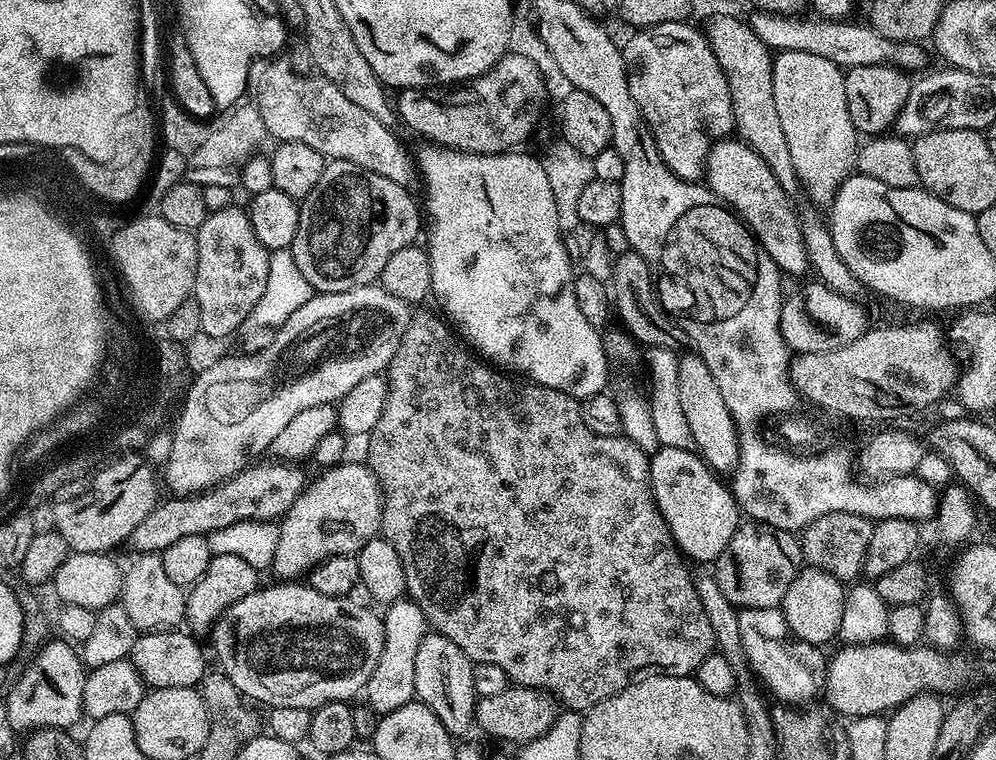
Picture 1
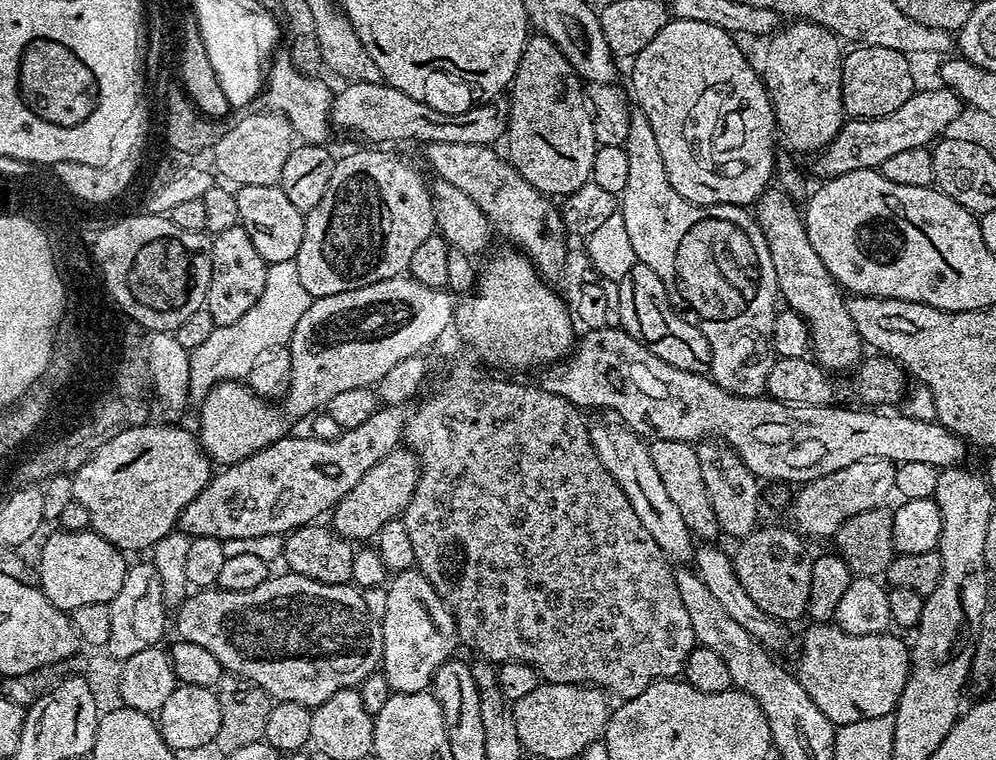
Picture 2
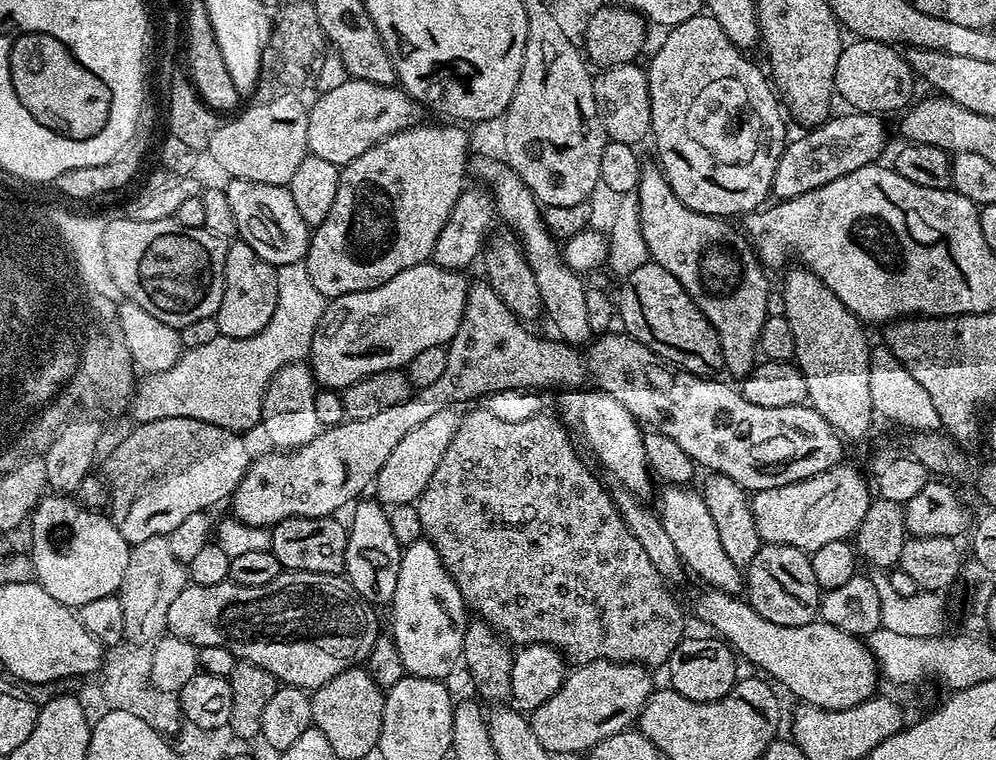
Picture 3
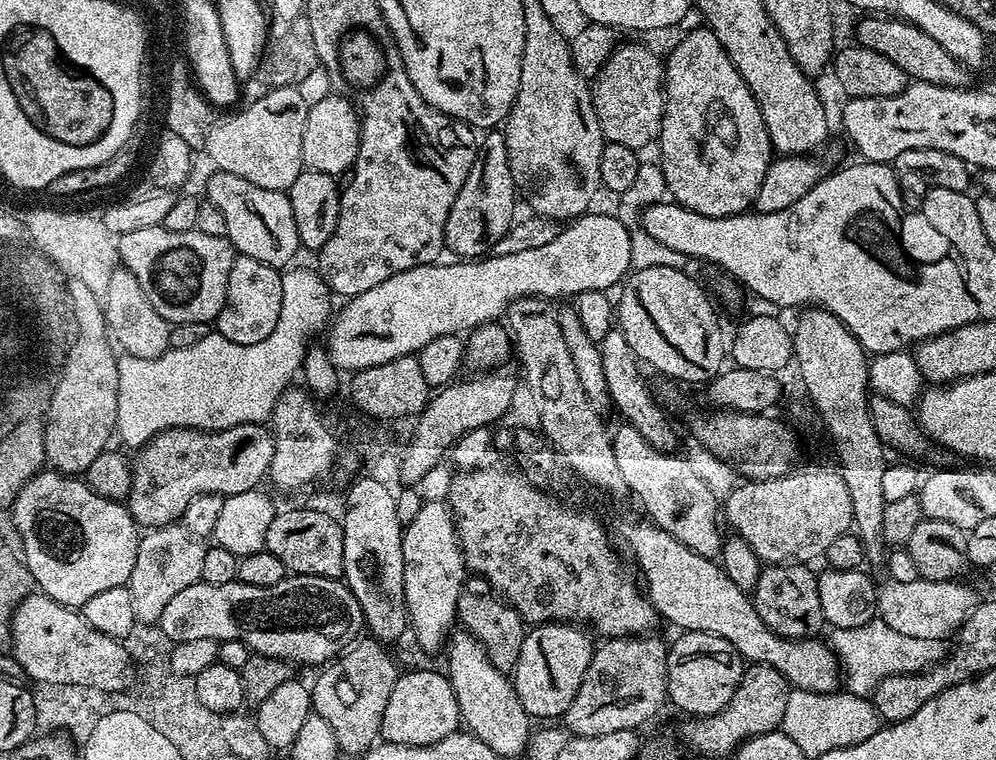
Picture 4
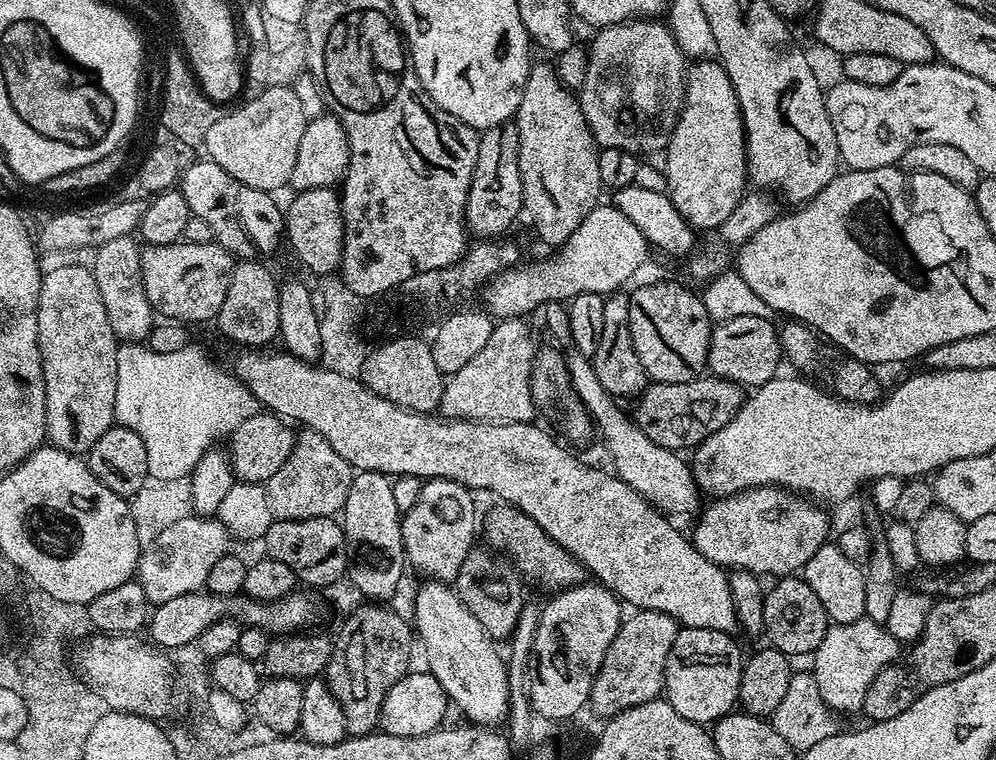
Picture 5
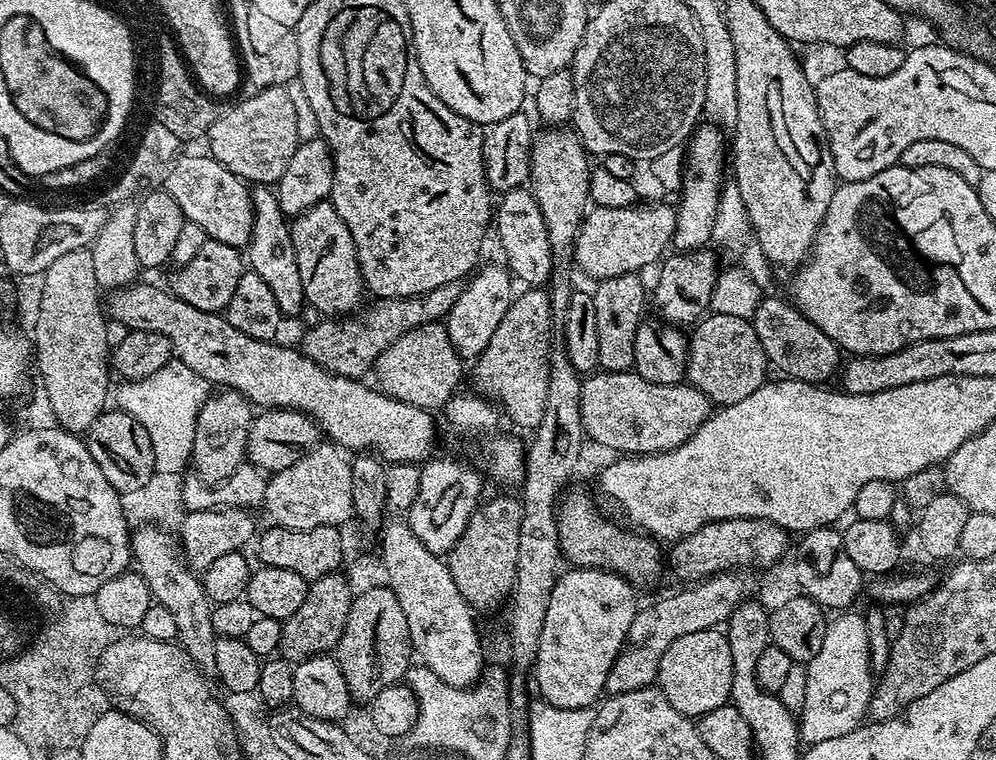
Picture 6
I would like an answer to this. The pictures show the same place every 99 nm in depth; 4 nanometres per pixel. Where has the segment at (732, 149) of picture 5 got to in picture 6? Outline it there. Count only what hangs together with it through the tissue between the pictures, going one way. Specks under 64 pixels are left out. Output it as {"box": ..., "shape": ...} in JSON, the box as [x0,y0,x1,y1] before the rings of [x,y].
{"box":[671,122,726,252],"shape":[[[711,122],[701,123],[686,144],[683,184],[678,191],[680,204],[675,205],[676,229],[671,242],[676,252],[698,252],[713,243],[712,227],[718,214],[721,187],[726,180],[724,170],[726,174],[725,133]]]}

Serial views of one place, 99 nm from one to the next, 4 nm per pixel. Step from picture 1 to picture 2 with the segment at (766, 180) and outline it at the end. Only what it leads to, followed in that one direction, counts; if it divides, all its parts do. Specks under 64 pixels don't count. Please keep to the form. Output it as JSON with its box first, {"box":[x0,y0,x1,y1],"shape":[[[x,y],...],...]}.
{"box":[754,190,861,373],"shape":[[[765,190],[754,204],[754,219],[768,243],[770,262],[774,262],[779,299],[783,303],[785,300],[788,303],[785,305],[807,324],[810,352],[816,363],[833,373],[843,368],[855,369],[861,359],[860,335],[858,330],[854,330],[854,322],[848,313],[848,304],[840,286],[826,270],[822,258],[818,258],[814,246],[810,246],[810,238],[806,234],[802,212],[797,203],[781,190]]]}

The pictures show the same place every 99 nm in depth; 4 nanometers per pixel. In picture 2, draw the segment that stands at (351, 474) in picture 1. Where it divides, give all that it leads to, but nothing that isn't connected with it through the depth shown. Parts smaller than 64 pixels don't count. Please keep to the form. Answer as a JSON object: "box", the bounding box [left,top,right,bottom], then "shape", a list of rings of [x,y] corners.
{"box":[330,447,420,542],"shape":[[[397,447],[386,458],[382,458],[366,474],[362,474],[362,480],[358,486],[337,502],[330,513],[331,527],[337,535],[345,540],[353,542],[371,541],[386,522],[397,519],[403,513],[404,507],[410,502],[420,477],[420,462],[414,452],[408,451],[407,447]]]}

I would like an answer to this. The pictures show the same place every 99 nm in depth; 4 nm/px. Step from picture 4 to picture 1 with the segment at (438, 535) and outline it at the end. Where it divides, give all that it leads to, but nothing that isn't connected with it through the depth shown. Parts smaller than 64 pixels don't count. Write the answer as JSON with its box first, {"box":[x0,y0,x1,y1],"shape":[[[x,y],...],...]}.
{"box":[366,598,430,714],"shape":[[[401,598],[387,605],[383,613],[384,645],[378,658],[378,666],[374,666],[374,674],[370,674],[366,685],[367,707],[377,714],[393,712],[402,706],[413,703],[416,695],[414,686],[414,658],[418,655],[418,646],[422,646],[424,637],[429,635],[430,625],[424,617],[424,611],[407,598]]]}

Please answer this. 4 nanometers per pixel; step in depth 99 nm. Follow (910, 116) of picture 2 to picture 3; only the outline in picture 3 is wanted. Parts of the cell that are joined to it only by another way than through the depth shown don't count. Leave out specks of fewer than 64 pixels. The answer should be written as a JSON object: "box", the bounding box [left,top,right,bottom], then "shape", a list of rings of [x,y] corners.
{"box":[771,111,888,201],"shape":[[[845,111],[845,116],[833,115],[822,124],[809,127],[805,136],[789,139],[784,146],[782,158],[778,158],[778,170],[774,170],[771,195],[777,201],[793,200],[834,178],[854,174],[862,166],[877,163],[888,140],[888,128],[879,115],[870,112]]]}

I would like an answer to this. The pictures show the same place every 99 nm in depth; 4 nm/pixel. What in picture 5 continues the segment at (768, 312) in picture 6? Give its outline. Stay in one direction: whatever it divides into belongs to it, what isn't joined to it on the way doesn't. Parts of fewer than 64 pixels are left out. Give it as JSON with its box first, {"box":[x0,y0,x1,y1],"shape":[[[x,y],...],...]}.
{"box":[779,320,880,404],"shape":[[[793,320],[785,321],[784,324],[779,329],[781,353],[787,363],[789,360],[797,368],[797,373],[819,382],[827,391],[839,396],[841,400],[849,400],[851,404],[880,403],[880,380],[872,373],[875,371],[869,365],[849,356],[834,358],[833,349],[807,324]]]}

